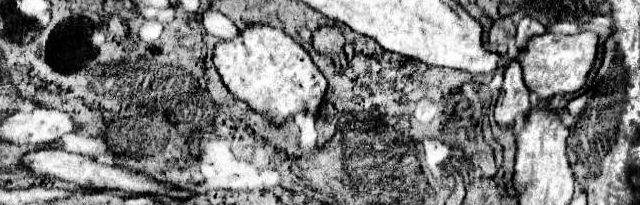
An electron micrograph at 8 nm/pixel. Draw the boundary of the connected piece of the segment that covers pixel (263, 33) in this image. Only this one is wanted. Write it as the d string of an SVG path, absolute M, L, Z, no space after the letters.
M265 23L247 25L235 39L217 43L213 49L213 65L235 97L249 103L251 109L269 115L275 125L283 125L299 111L317 115L319 105L325 99L327 81L309 53L283 29Z

